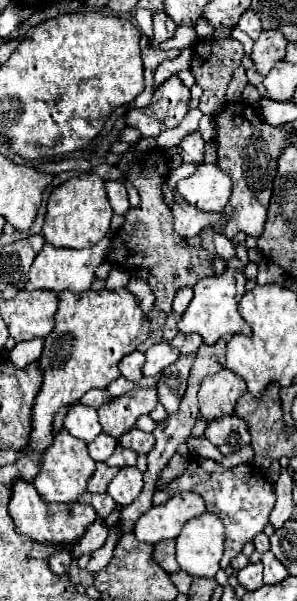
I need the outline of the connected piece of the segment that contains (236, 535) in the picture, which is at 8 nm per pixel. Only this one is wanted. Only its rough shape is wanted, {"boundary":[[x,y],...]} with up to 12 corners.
{"boundary":[[194,457],[164,491],[194,491],[224,523],[222,569],[264,531],[276,499],[242,463]]}

